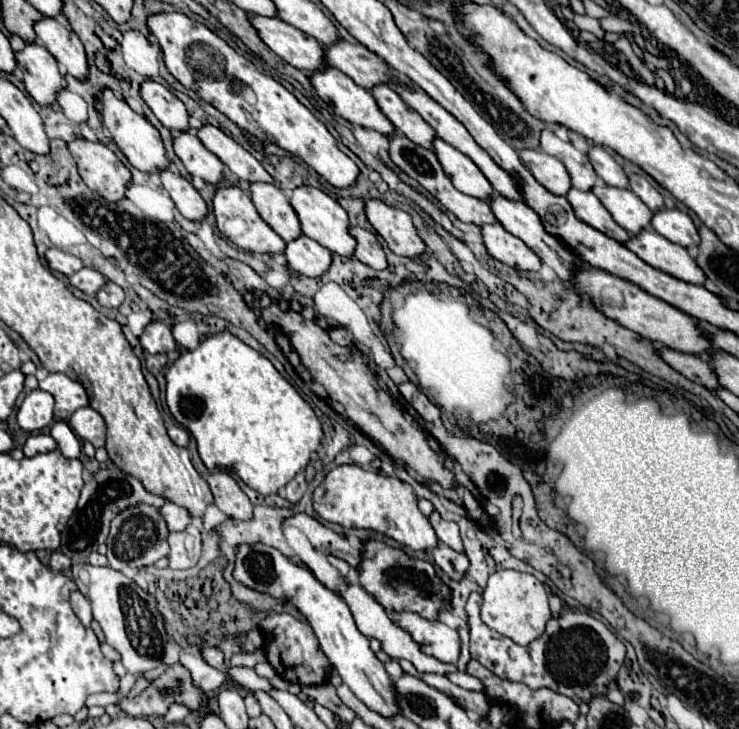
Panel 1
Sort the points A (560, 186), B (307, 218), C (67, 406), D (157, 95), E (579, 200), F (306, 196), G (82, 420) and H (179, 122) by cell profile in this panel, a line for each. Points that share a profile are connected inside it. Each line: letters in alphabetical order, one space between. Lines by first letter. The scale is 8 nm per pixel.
A
B F
C
D H
E
G

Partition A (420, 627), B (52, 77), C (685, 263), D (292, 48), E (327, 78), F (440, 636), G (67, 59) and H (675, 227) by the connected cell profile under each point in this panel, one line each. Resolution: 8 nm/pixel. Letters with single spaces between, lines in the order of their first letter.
A F
B
C
D
E
G
H

